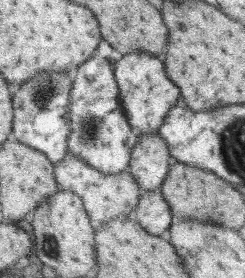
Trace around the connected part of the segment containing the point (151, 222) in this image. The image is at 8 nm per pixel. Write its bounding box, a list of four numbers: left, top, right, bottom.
[136,190,175,236]

